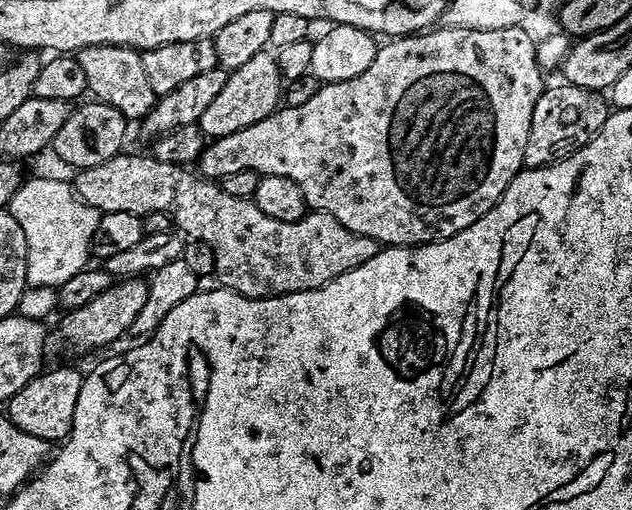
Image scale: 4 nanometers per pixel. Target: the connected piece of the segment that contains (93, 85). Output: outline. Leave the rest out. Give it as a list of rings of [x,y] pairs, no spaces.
[[[87,46],[76,52],[79,66],[83,66],[83,74],[87,74],[87,82],[91,92],[94,92],[96,99],[102,104],[110,104],[118,108],[125,115],[126,121],[140,122],[154,104],[158,96],[154,94],[151,86],[151,78],[143,71],[143,62],[138,49],[124,48],[123,46]]]

